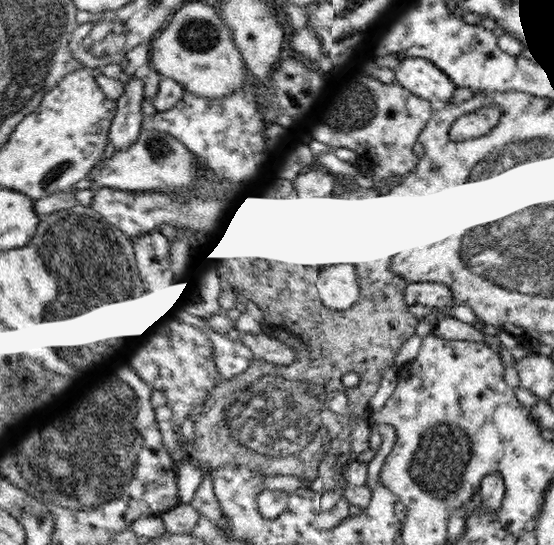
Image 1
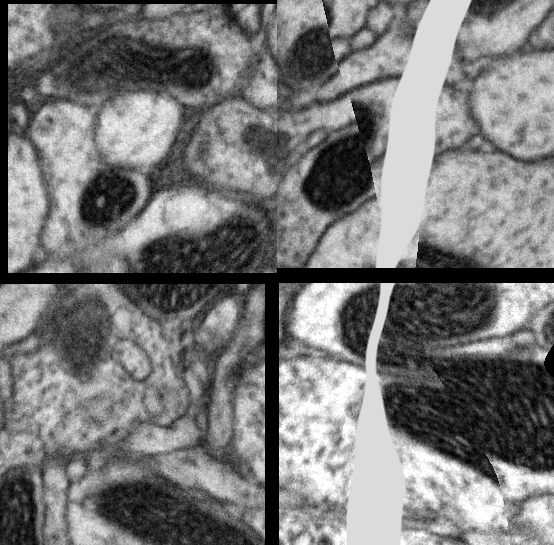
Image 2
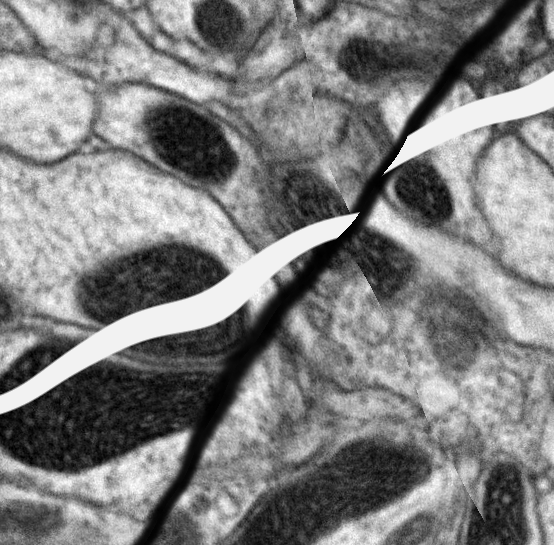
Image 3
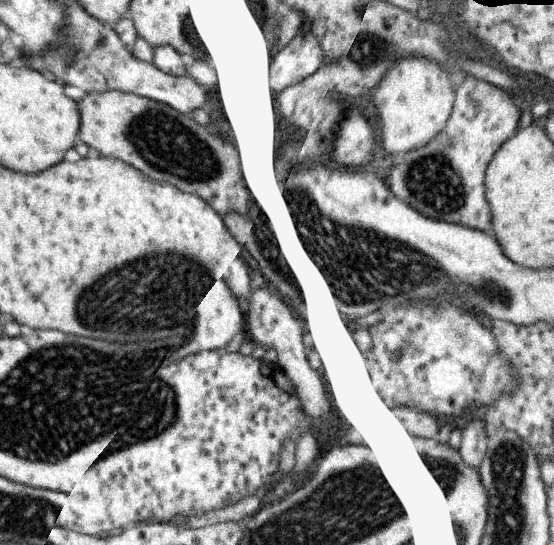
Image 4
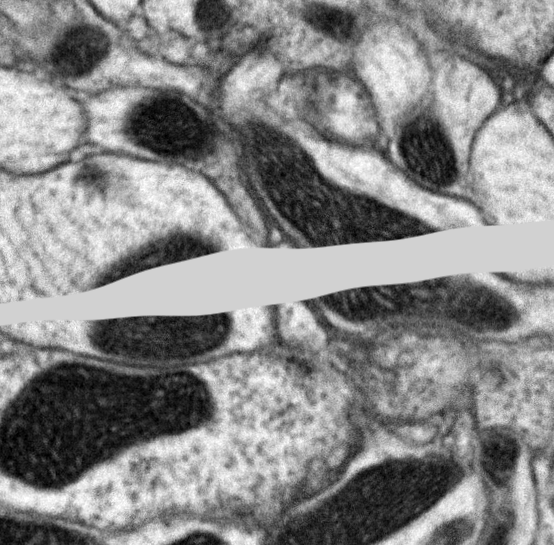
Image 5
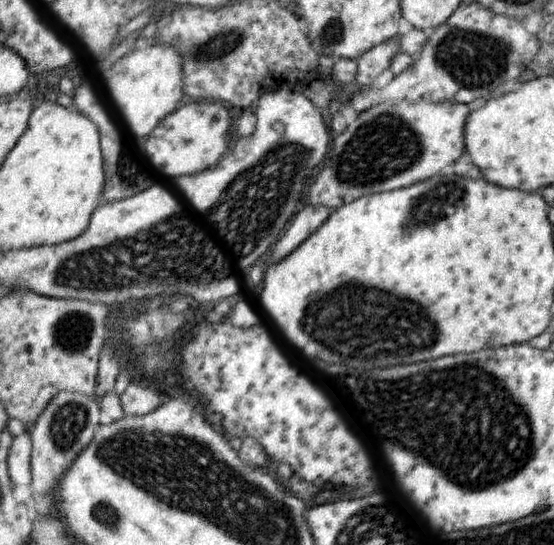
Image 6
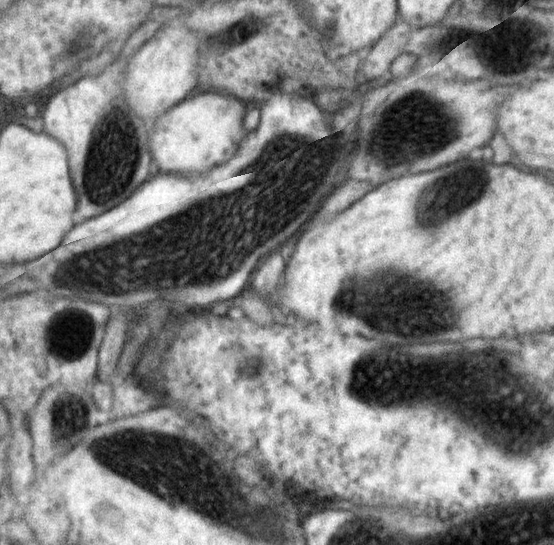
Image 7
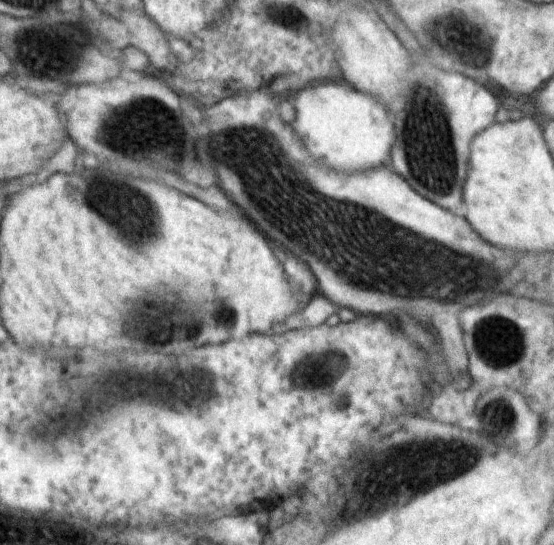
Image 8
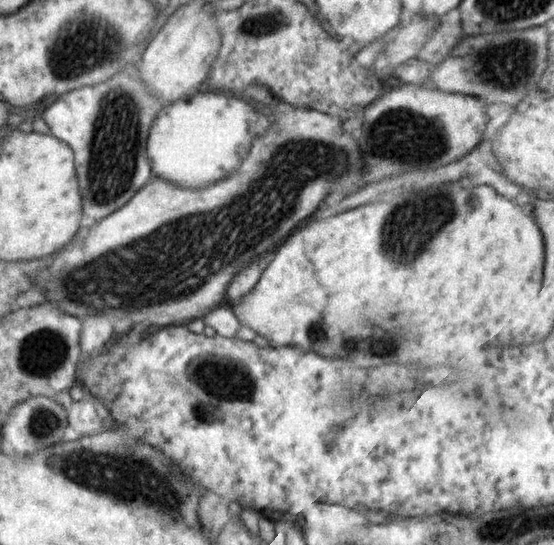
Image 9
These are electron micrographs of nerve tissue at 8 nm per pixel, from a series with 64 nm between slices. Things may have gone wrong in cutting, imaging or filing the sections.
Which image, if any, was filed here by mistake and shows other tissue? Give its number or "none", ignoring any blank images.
1

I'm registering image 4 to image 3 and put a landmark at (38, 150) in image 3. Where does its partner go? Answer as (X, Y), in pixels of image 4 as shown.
(29, 158)

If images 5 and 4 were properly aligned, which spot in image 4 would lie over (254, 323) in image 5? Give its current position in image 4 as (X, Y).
(226, 318)

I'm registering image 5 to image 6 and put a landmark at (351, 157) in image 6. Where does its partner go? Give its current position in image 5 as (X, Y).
(187, 125)

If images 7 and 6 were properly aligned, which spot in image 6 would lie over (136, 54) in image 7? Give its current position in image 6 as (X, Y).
(125, 63)

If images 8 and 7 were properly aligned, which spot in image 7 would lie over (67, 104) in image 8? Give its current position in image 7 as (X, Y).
(499, 96)

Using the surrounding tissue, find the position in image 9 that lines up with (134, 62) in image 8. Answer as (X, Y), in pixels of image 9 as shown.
(408, 74)

